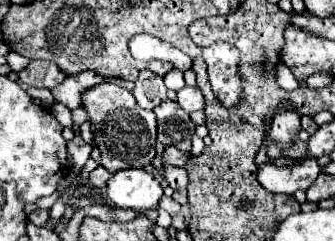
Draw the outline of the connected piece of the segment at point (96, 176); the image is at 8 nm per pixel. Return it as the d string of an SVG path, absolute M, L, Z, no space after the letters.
M99 166L97 170L93 170L93 172L89 174L89 184L91 184L93 188L103 188L109 176L111 176L111 172L107 172L103 166Z

